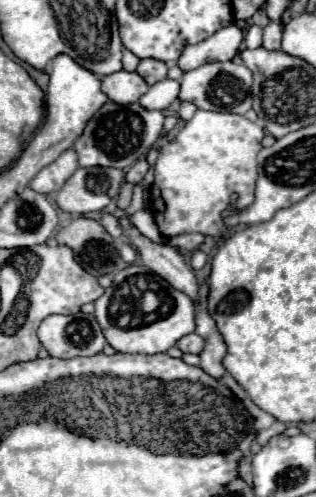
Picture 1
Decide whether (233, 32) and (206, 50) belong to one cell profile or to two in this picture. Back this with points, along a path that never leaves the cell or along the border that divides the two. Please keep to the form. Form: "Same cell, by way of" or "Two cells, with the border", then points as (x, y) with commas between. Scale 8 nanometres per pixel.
Same cell, by way of (218, 44)

